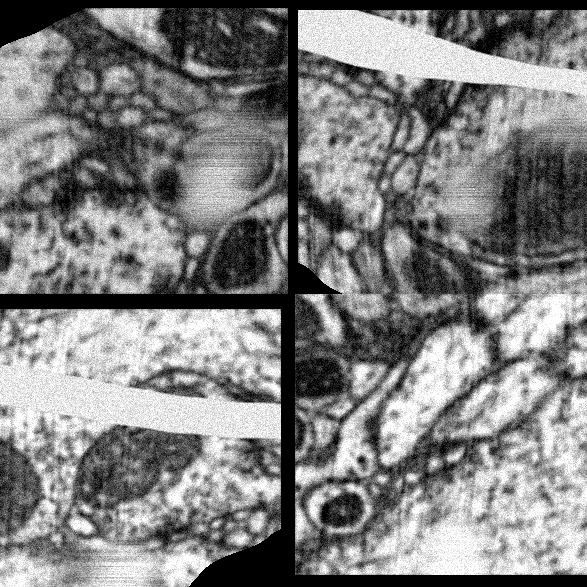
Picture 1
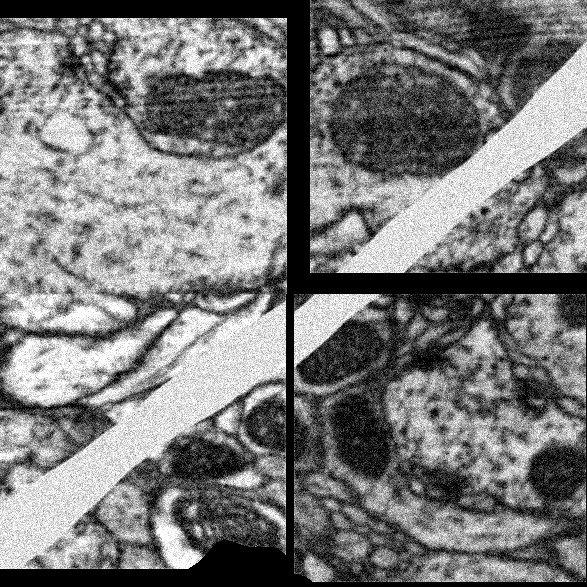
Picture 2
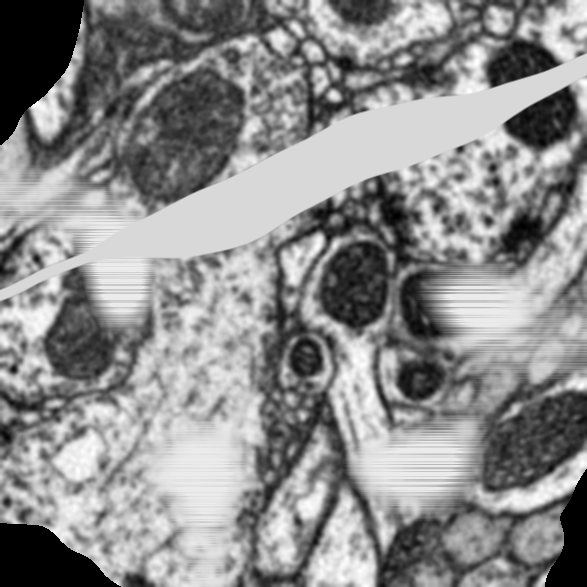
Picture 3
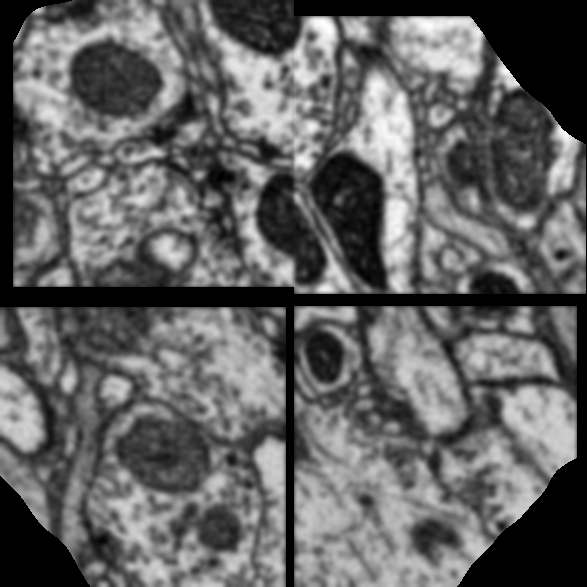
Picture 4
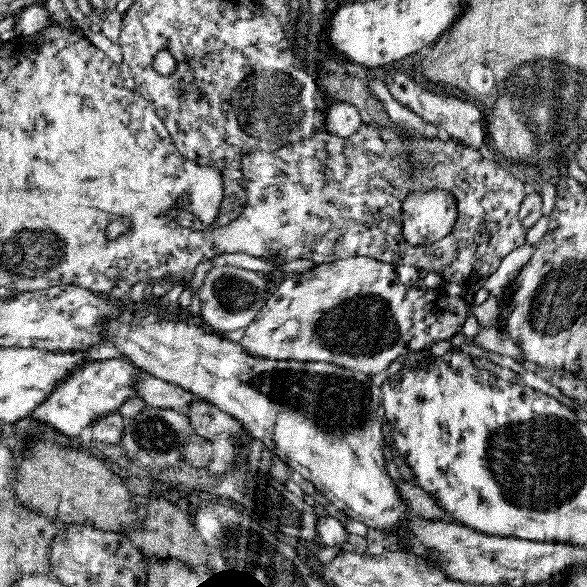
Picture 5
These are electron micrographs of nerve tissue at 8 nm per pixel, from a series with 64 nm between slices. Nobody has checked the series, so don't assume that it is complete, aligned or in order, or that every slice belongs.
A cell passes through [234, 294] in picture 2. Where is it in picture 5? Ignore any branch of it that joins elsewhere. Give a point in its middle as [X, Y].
[230, 296]

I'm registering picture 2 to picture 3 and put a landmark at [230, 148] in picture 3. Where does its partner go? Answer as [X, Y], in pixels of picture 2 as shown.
[396, 168]

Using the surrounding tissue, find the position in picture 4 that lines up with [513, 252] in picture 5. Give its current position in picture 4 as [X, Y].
[124, 161]

